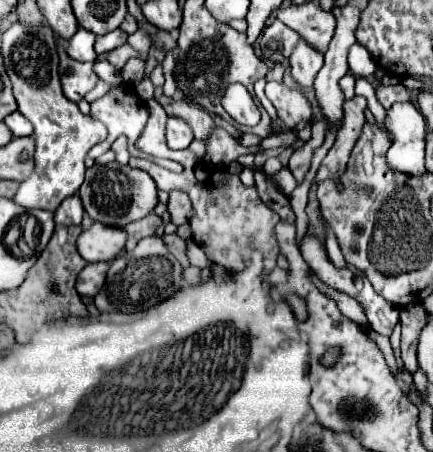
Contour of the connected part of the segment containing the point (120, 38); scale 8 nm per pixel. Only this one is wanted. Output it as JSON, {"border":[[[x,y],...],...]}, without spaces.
{"border":[[[117,28],[117,30],[111,30],[111,32],[107,32],[105,36],[99,36],[99,38],[95,40],[95,52],[97,52],[97,54],[107,54],[107,52],[123,46],[125,42],[127,42],[127,34]]]}

